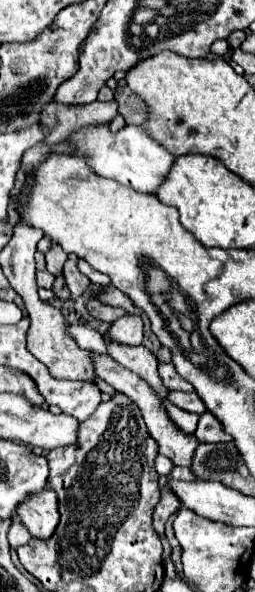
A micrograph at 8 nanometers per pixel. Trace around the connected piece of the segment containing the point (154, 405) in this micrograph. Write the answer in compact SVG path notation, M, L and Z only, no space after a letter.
M92 354L94 358L94 366L96 366L96 374L98 378L102 378L104 382L108 382L116 392L128 396L130 400L134 400L134 404L140 406L140 412L144 416L144 422L148 426L150 436L158 442L160 446L160 454L170 458L176 466L192 466L192 456L196 452L196 446L200 444L196 440L196 436L184 436L180 432L180 428L176 428L176 424L172 424L172 420L168 420L168 412L164 412L164 404L160 400L160 396L156 394L156 390L152 386L148 386L148 382L144 378L140 378L138 374L126 370L124 366L120 366L116 360L112 360L110 356L102 356L102 354Z

